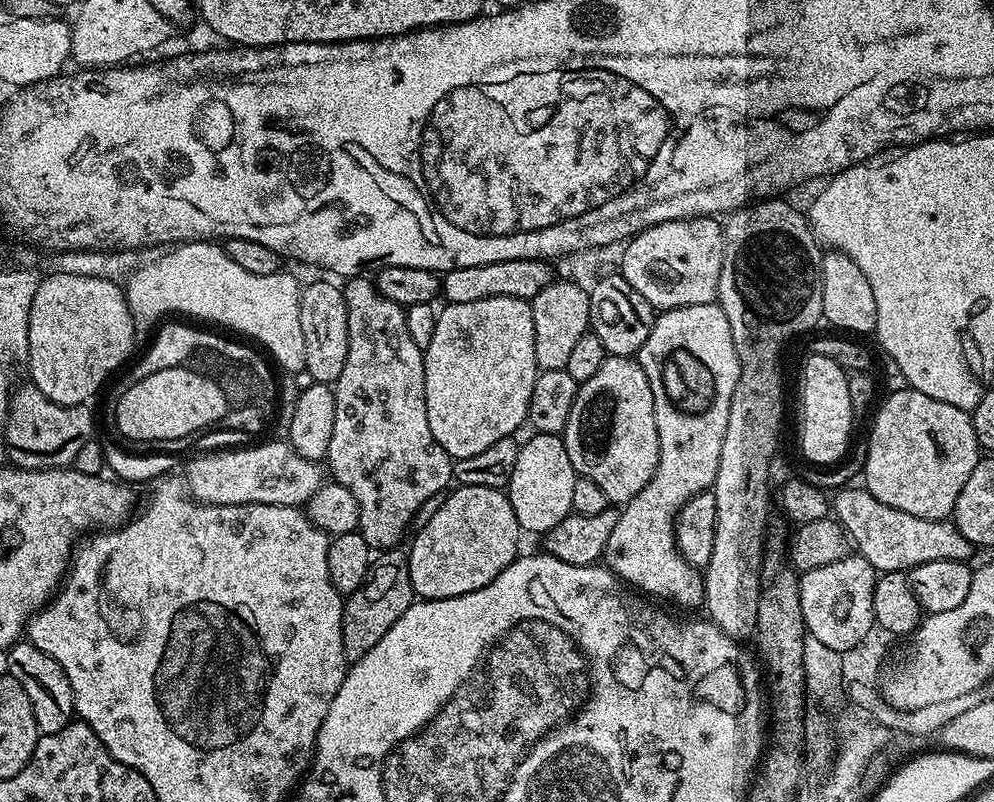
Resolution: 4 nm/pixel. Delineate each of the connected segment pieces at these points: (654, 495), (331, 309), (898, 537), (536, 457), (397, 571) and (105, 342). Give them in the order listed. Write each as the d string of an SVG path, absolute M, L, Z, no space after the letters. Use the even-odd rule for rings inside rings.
M713 302L711 304L695 304L694 306L682 306L681 308L669 308L661 311L652 324L650 338L646 338L646 342L642 342L638 359L646 378L650 382L650 390L654 394L654 418L658 426L658 446L660 447L658 470L654 470L654 478L650 478L650 482L644 487L642 494L638 494L631 502L619 509L618 526L614 526L613 532L610 533L602 560L619 580L623 580L625 584L645 597L655 598L660 602L669 600L670 603L677 604L680 608L697 607L699 609L704 602L704 582L701 573L693 568L691 564L687 564L676 549L676 515L680 513L682 506L686 506L686 502L690 502L690 498L694 498L699 492L709 491L712 483L716 480L718 462L722 458L722 438L726 438L726 422L730 418L730 402L734 398L734 386L738 386L738 378L740 377L738 350L734 346L734 334L730 334L730 322L726 322L726 314L720 308L719 303Z
M316 280L313 284L305 283L300 289L300 321L302 322L302 342L306 346L306 362L304 370L313 375L315 383L335 385L342 374L342 366L346 366L346 354L350 346L350 330L348 329L348 311L346 298L339 287L331 284L333 281Z
M863 486L844 488L830 500L834 519L848 532L851 547L859 556L866 558L877 573L903 572L905 574L922 562L942 562L943 560L967 561L974 552L974 546L956 528L951 519L931 520L906 514L906 510L894 510L886 502L878 502Z
M538 432L529 437L520 444L518 462L514 462L514 474L510 474L506 495L510 506L514 506L514 518L518 518L521 529L525 533L543 534L572 512L577 475L570 454L566 454L563 435Z
M399 547L381 551L366 570L362 586L358 586L358 590L351 592L344 600L342 650L345 661L355 662L374 650L374 646L378 646L378 642L386 638L386 630L390 630L390 626L394 626L394 622L398 622L398 618L402 618L402 614L406 614L413 603L407 551Z
M56 272L53 276L46 277L45 280L43 277L36 285L34 302L30 306L30 322L28 323L28 355L26 357L26 365L28 364L28 372L32 375L29 376L31 384L38 390L42 390L42 394L46 394L46 398L50 398L50 402L58 402L62 406L88 404L91 401L91 396L107 382L108 375L116 371L116 373L119 373L125 367L124 359L131 354L132 343L136 340L135 323L137 324L137 321L128 309L127 295L121 288L121 285L119 288L114 281L103 280L100 276L79 276L76 272Z

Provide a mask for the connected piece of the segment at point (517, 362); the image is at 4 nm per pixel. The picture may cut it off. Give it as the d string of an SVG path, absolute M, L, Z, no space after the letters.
M482 298L482 302L445 303L439 309L434 326L434 338L430 338L430 346L424 349L424 393L426 394L426 422L430 422L430 434L442 450L452 457L453 461L470 458L494 446L494 442L502 442L502 438L516 434L520 427L525 427L530 406L530 394L534 394L534 382L538 375L534 358L534 314L532 305L527 300L518 298Z

